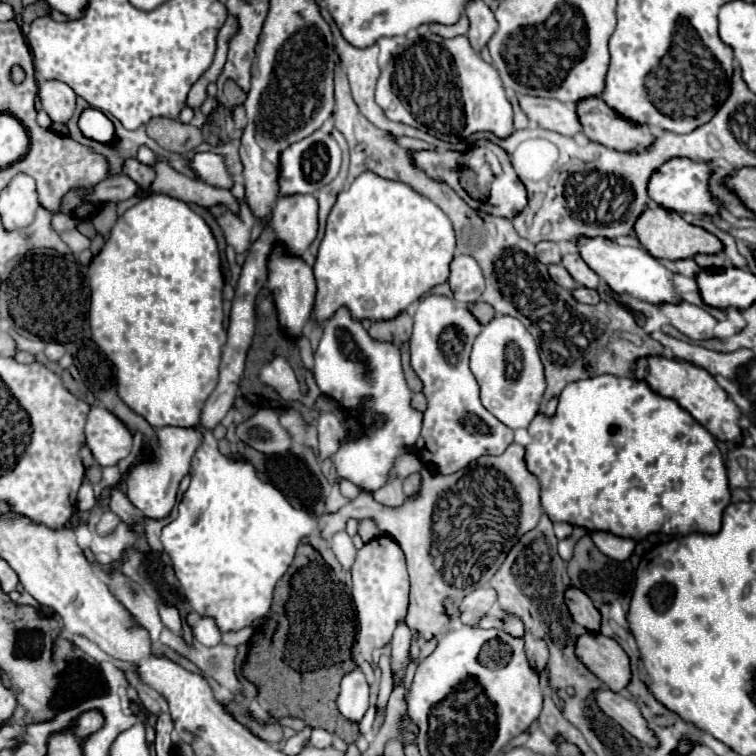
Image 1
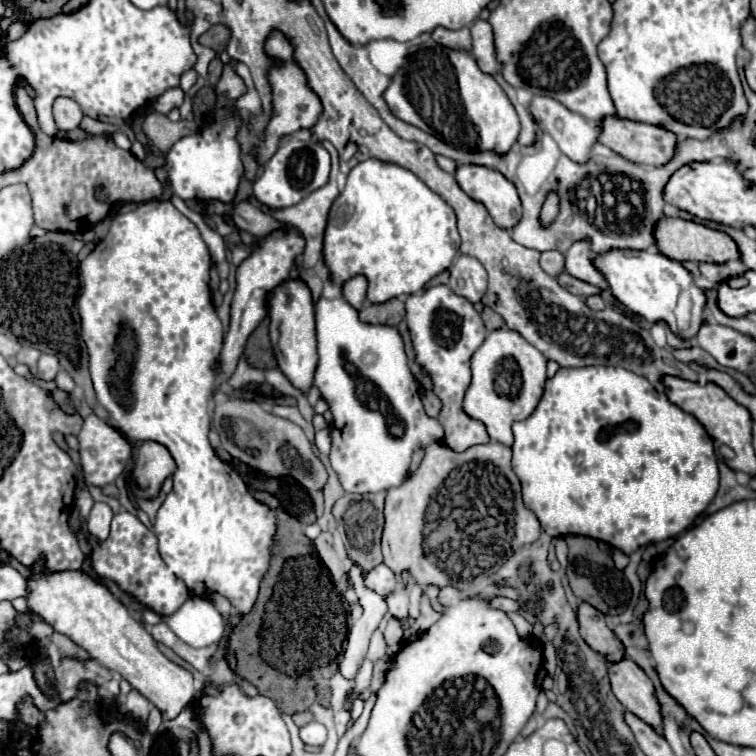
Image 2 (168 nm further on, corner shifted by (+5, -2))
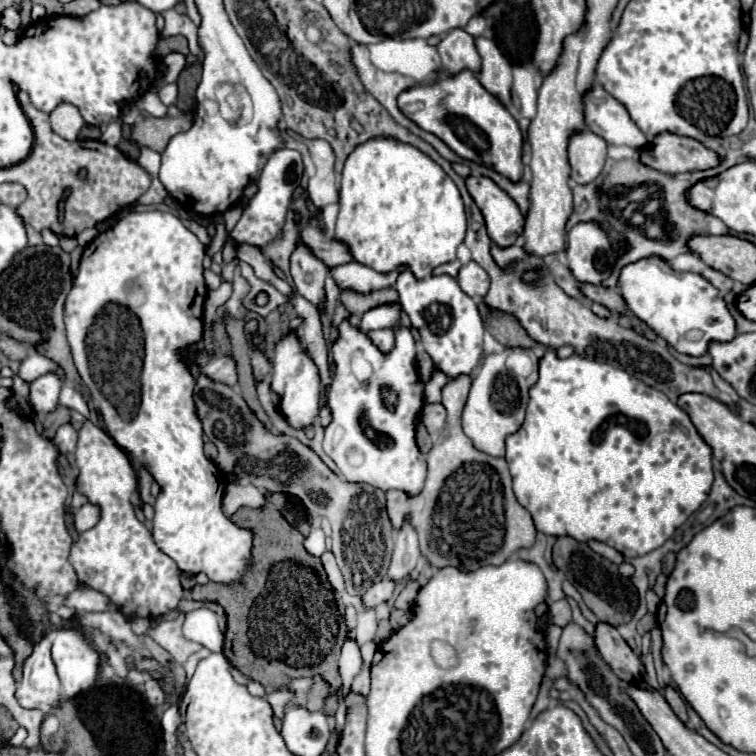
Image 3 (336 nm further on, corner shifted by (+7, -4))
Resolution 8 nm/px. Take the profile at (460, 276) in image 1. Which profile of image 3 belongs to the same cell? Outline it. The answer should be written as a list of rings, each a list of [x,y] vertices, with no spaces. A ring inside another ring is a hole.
[[[472,260],[460,268],[458,284],[468,296],[486,296],[488,286],[490,286],[490,278],[488,278],[486,270]]]

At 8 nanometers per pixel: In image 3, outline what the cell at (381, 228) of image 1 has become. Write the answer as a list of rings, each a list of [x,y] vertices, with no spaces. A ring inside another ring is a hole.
[[[376,136],[358,144],[344,162],[340,188],[340,214],[334,236],[350,244],[354,260],[376,272],[392,272],[402,264],[418,278],[426,278],[440,264],[456,260],[456,248],[466,234],[462,196],[452,178],[418,148],[390,136]]]

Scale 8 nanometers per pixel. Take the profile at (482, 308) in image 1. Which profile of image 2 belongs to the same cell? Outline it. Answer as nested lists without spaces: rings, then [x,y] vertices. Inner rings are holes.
[[[482,306],[480,316],[482,316],[484,324],[486,324],[486,330],[496,330],[496,328],[502,328],[502,326],[504,326],[504,320],[500,318],[500,314],[496,314],[496,312],[494,312],[492,308],[488,308],[488,306]]]

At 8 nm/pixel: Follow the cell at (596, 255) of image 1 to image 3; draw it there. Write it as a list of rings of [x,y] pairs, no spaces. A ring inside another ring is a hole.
[[[650,256],[646,260],[638,260],[634,264],[628,264],[622,274],[620,274],[620,292],[622,298],[626,300],[628,308],[642,320],[646,322],[660,338],[664,338],[674,350],[682,352],[682,354],[690,354],[690,356],[704,356],[708,352],[708,344],[710,342],[730,342],[736,336],[736,320],[732,318],[724,298],[720,296],[720,292],[700,274],[694,272],[674,272],[666,260],[658,258],[658,256]],[[690,330],[700,330],[702,338],[700,340],[688,340],[686,334]]]

